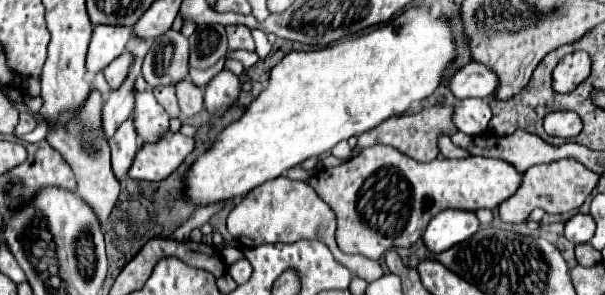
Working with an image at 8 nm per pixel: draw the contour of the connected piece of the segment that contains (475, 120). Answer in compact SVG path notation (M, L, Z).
M464 98L454 106L452 122L458 132L464 134L482 134L488 130L492 118L490 106L482 98Z

